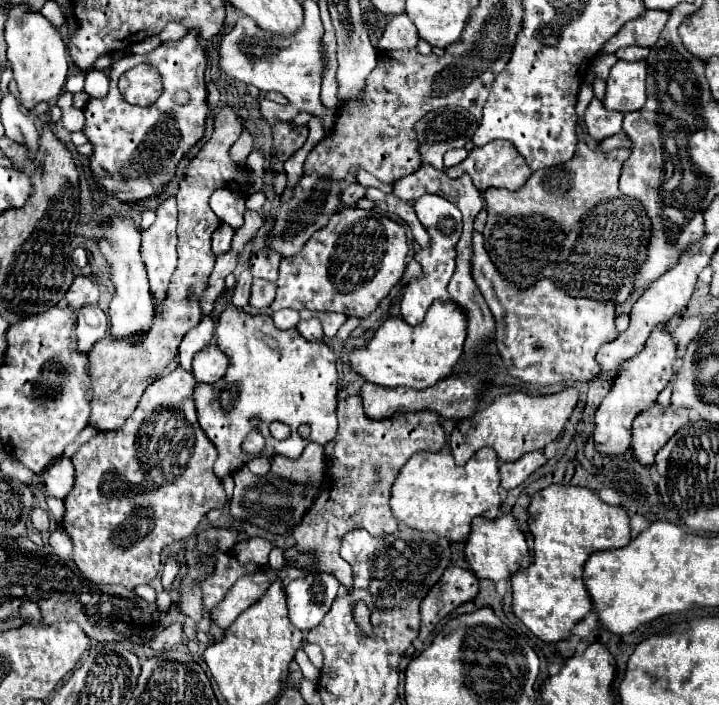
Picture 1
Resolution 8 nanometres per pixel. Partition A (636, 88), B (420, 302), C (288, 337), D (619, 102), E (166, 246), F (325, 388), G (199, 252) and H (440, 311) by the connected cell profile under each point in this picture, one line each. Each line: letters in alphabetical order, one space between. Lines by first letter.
A D
B
C F
E
G
H

